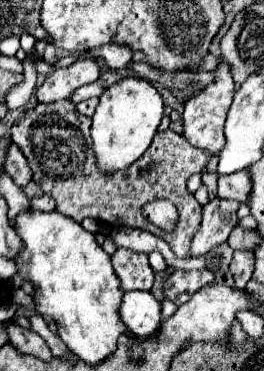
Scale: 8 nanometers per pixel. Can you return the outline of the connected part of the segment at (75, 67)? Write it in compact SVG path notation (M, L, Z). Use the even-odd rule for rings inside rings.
M78 59L72 65L58 69L46 77L42 87L38 87L40 103L54 103L72 95L80 85L92 83L100 77L100 65L94 59Z

